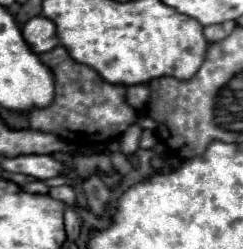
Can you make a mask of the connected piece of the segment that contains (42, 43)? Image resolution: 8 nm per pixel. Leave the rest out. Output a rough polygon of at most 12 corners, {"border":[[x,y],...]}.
{"border":[[45,16],[23,26],[23,38],[35,54],[59,44],[55,26]]}

